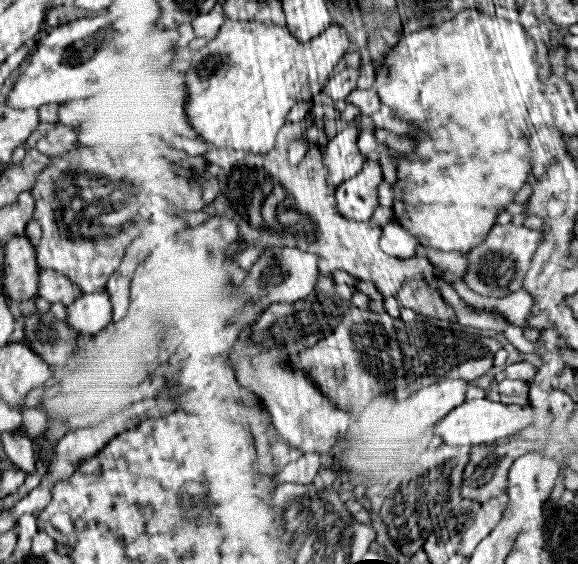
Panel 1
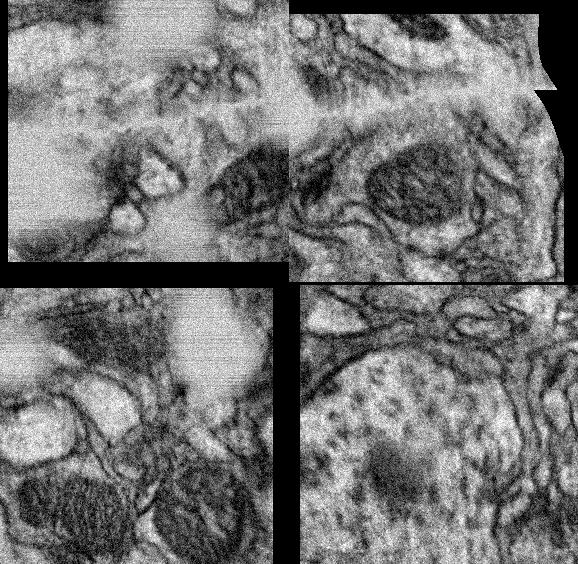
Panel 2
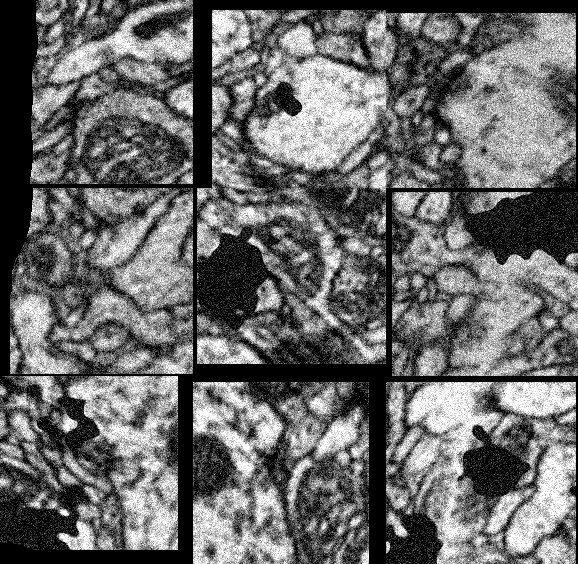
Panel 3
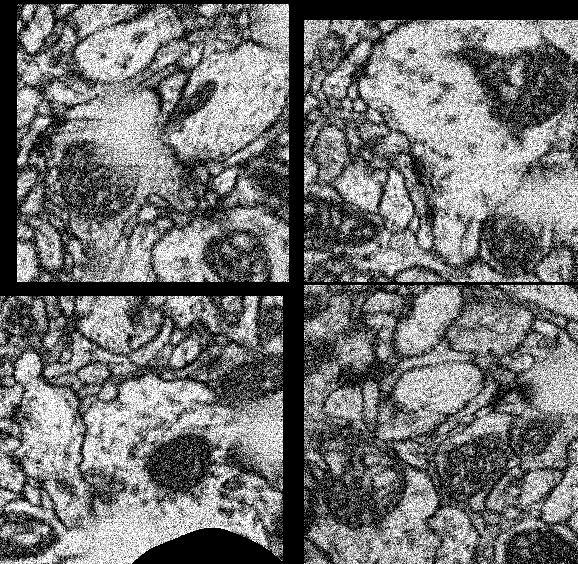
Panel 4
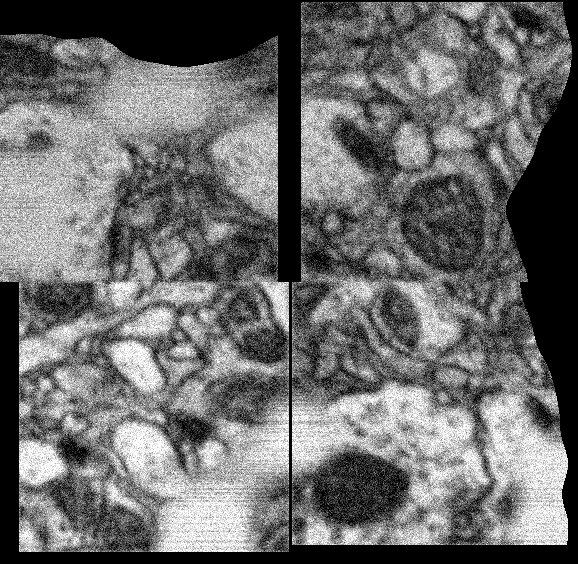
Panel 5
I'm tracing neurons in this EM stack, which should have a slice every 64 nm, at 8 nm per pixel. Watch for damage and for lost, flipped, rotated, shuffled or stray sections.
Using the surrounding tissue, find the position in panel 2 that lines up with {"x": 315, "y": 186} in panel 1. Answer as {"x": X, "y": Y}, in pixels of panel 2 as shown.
{"x": 205, "y": 160}

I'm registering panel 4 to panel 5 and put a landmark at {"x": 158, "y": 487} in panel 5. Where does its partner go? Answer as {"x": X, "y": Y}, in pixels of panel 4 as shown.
{"x": 417, "y": 427}

